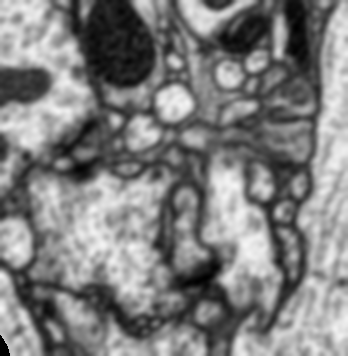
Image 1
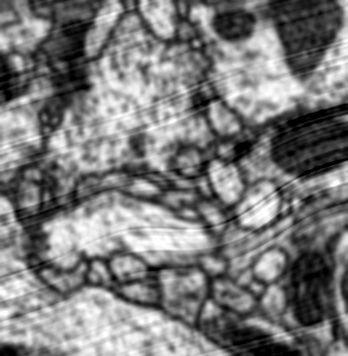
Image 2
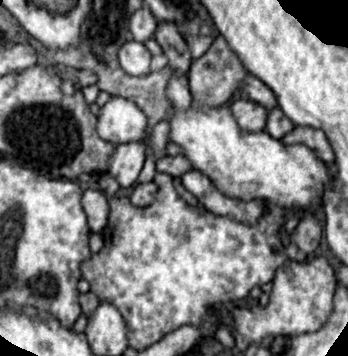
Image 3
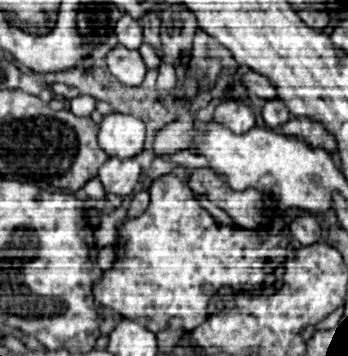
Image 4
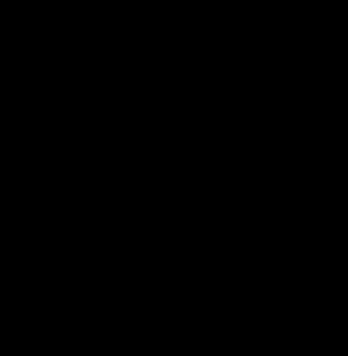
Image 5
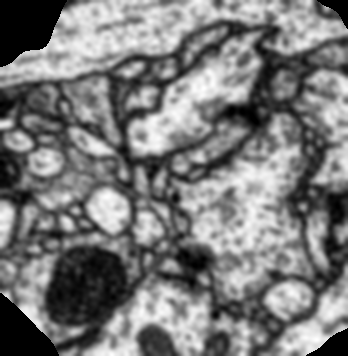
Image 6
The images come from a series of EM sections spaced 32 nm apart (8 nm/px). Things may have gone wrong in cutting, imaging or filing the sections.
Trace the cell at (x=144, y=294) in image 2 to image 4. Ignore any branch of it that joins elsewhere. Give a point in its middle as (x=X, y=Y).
(x=261, y=85)

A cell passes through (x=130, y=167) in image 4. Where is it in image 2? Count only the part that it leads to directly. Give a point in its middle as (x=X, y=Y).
(x=225, y=178)

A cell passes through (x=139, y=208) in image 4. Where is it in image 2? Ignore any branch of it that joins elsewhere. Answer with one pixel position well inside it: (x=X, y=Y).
(x=190, y=163)

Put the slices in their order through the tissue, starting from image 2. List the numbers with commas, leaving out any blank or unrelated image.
2, 3, 6, 1, 4

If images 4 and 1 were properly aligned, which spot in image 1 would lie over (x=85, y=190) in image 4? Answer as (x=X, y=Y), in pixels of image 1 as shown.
(x=110, y=113)

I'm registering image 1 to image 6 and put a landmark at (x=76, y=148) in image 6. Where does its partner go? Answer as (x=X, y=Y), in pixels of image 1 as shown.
(x=233, y=99)

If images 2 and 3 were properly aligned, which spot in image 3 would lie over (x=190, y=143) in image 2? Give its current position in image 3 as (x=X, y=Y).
(x=134, y=207)

